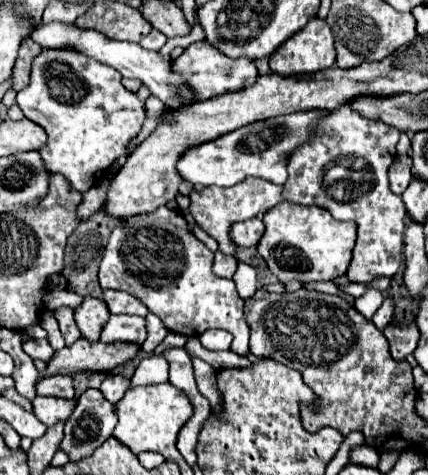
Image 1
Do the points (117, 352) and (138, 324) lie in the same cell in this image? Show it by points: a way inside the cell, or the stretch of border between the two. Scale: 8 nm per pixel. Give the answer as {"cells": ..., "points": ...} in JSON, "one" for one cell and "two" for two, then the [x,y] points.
{"cells":"two","points":[[100,340],[107,344],[124,342],[133,343],[135,346],[140,346]]}

